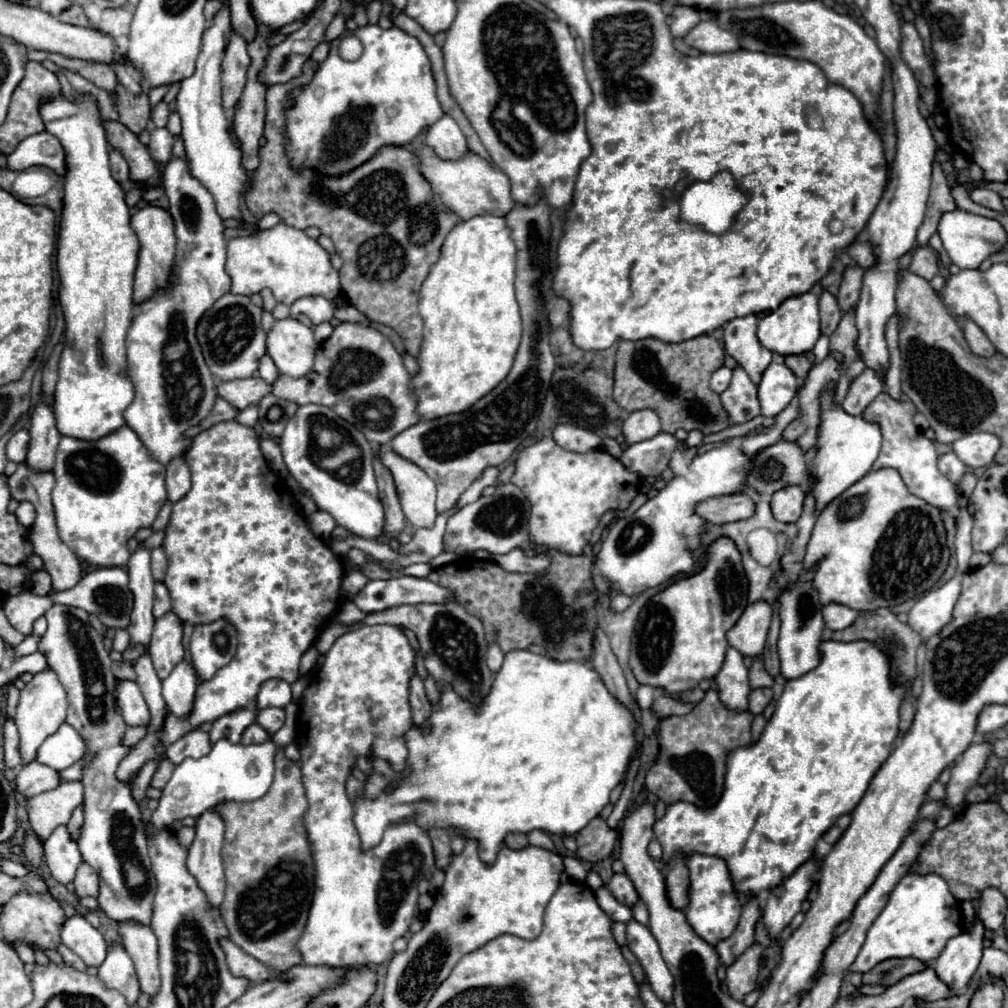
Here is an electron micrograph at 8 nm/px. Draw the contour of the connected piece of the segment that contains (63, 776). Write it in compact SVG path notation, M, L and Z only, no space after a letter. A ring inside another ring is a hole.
M84 758L72 764L70 768L60 770L60 780L82 780L82 768L84 768Z

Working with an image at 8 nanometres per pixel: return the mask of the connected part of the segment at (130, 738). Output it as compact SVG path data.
M130 726L127 728L124 736L122 736L122 744L124 744L124 746L134 746L134 744L138 744L146 734L146 727Z

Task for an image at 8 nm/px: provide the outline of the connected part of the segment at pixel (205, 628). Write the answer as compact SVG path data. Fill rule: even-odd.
M220 618L210 624L196 624L188 644L190 660L194 670L198 670L196 674L202 680L210 680L222 666L230 664L236 654L236 646L238 632L228 620Z

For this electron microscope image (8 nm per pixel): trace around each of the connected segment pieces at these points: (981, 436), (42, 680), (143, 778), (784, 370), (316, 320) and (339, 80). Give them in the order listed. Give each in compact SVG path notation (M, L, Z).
M988 432L968 434L952 442L952 452L970 468L992 464L998 448L1000 448L1000 440Z
M46 668L38 674L34 674L34 678L24 686L24 690L20 690L20 704L18 704L18 712L16 712L16 726L20 732L20 754L22 754L22 764L28 764L36 758L36 750L38 746L58 730L58 726L64 722L66 718L66 708L68 708L68 700L66 700L66 690L60 684L56 672L52 668Z
M158 758L158 760L150 760L150 762L138 772L138 776L136 776L134 784L132 784L132 798L134 798L136 802L140 802L140 800L146 798L146 788L148 788L148 784L150 784L150 780L152 780L152 774L154 774L158 762L160 762L160 758Z
M772 362L758 384L758 400L762 406L762 416L774 418L780 414L790 400L794 398L798 388L798 380L792 370L782 362Z
M304 296L300 300L296 300L296 304L292 304L292 316L298 314L306 314L312 324L320 324L320 322L328 322L334 316L334 306L330 300L324 300L324 296Z
M368 24L356 30L356 38L364 44L364 54L356 62L342 60L338 56L340 40L332 40L330 54L316 70L312 82L306 88L292 90L294 106L286 112L286 154L294 168L316 168L328 176L340 176L372 158L382 146L404 146L412 142L422 128L444 116L436 98L430 60L414 36L396 26L382 30L378 24Z

